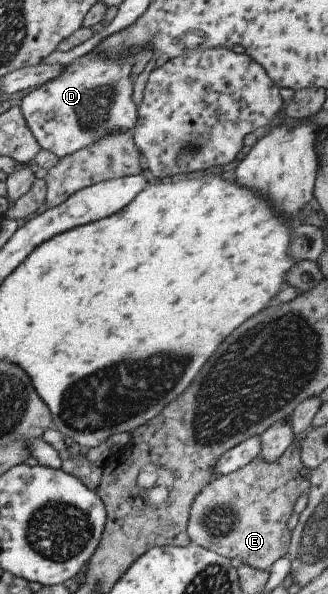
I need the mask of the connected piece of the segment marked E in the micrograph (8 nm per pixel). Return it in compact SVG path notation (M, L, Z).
M293 443L288 445L288 448L276 460L265 461L260 455L256 455L242 468L208 481L194 496L189 508L185 532L190 542L222 555L228 560L236 556L236 560L262 570L269 570L275 560L287 554L290 532L286 527L286 520L293 512L292 506L296 498L302 492L309 490L311 475L311 471L299 459L299 448L296 446L299 443Z

